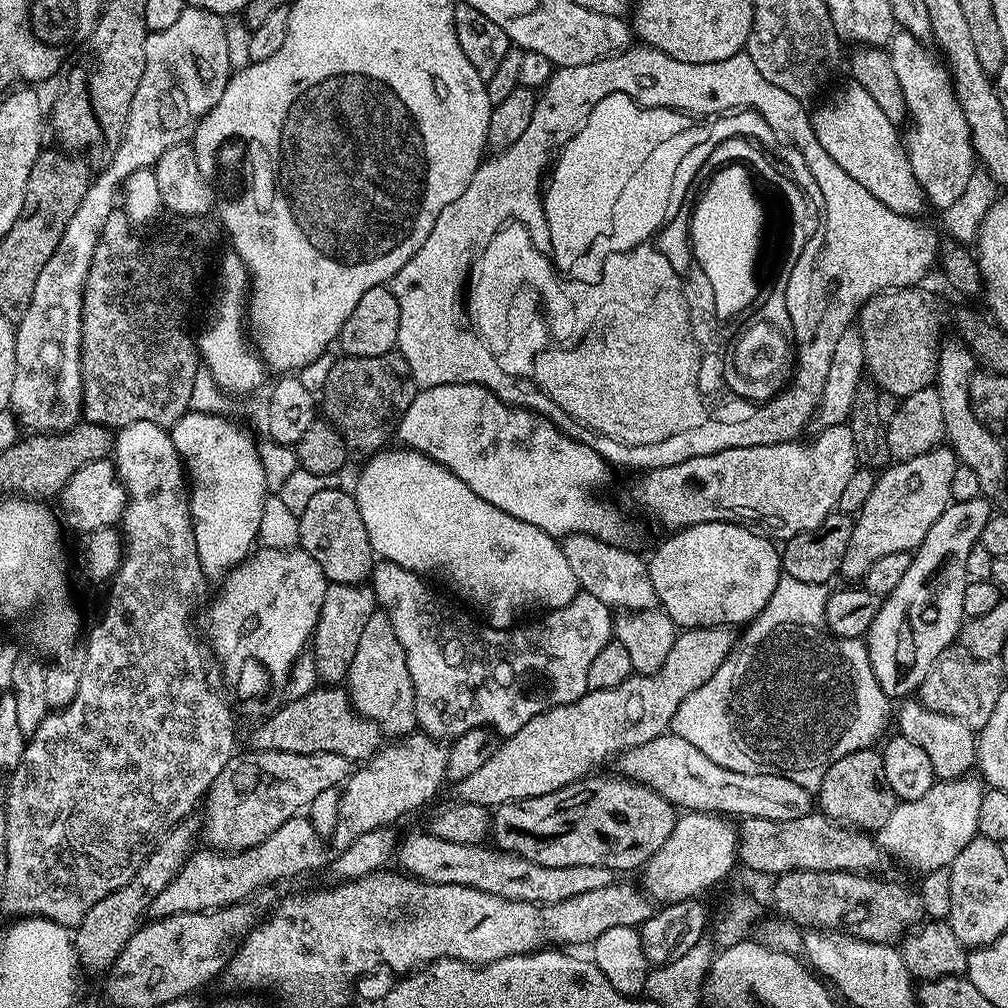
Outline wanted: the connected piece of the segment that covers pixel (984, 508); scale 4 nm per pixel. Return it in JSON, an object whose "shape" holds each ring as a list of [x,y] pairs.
{"shape":[[[984,498],[971,500],[959,505],[960,516],[945,514],[942,518],[938,518],[938,522],[930,526],[924,541],[912,552],[910,570],[906,570],[902,582],[894,586],[890,595],[883,597],[878,618],[874,618],[870,626],[866,643],[874,678],[878,678],[878,686],[882,686],[882,690],[889,698],[911,697],[919,689],[926,674],[930,674],[930,666],[934,666],[935,662],[932,656],[939,658],[936,655],[936,648],[940,648],[940,636],[916,636],[916,632],[940,632],[940,592],[944,592],[944,584],[948,584],[948,580],[952,580],[952,584],[960,584],[960,564],[966,564],[970,550],[980,539],[982,526],[986,526],[988,519],[994,515],[994,508],[986,501],[988,500]]]}

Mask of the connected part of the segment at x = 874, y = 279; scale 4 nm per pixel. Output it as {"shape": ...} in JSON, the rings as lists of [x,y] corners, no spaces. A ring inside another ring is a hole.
{"shape":[[[629,47],[598,62],[586,62],[586,66],[556,68],[539,93],[534,118],[530,118],[530,126],[526,126],[522,138],[518,138],[518,142],[506,151],[493,155],[493,160],[488,158],[480,163],[474,178],[470,178],[470,186],[466,186],[466,190],[462,190],[462,194],[458,194],[458,198],[454,198],[454,202],[438,214],[438,222],[434,222],[434,230],[430,230],[426,242],[418,246],[418,254],[414,254],[414,258],[410,258],[410,262],[392,276],[390,287],[394,298],[398,298],[400,315],[396,348],[406,358],[417,389],[447,384],[480,384],[517,408],[542,409],[544,417],[553,424],[561,425],[565,412],[577,425],[588,420],[592,428],[612,432],[612,436],[620,436],[620,440],[660,440],[660,436],[668,436],[668,432],[677,432],[679,428],[692,428],[692,424],[700,424],[700,420],[748,420],[748,416],[756,412],[756,404],[760,404],[760,408],[768,408],[768,404],[776,404],[778,394],[785,391],[786,384],[779,382],[772,392],[768,392],[768,396],[764,396],[764,400],[744,400],[743,392],[733,388],[729,380],[731,356],[700,356],[700,340],[740,341],[754,322],[754,314],[720,314],[720,302],[716,301],[712,277],[708,276],[708,312],[704,312],[708,320],[704,320],[704,316],[700,316],[700,320],[692,316],[688,296],[684,296],[684,292],[676,292],[676,288],[680,288],[680,280],[676,280],[676,272],[672,272],[672,268],[664,272],[664,268],[648,268],[648,264],[644,264],[644,308],[636,308],[636,314],[630,306],[622,308],[612,290],[606,294],[604,256],[610,256],[616,262],[616,252],[624,252],[624,248],[612,246],[614,230],[618,230],[620,200],[616,200],[616,216],[606,220],[604,230],[600,228],[585,251],[575,257],[573,268],[563,275],[558,274],[545,253],[532,245],[527,227],[514,222],[517,216],[542,211],[539,205],[532,204],[532,187],[538,182],[534,176],[543,174],[547,154],[572,136],[576,129],[581,129],[584,116],[588,116],[588,108],[592,108],[604,92],[612,92],[612,88],[635,90],[638,93],[637,104],[676,104],[676,108],[709,112],[713,118],[733,110],[758,112],[774,131],[782,134],[787,143],[800,151],[802,158],[806,158],[806,166],[810,166],[810,174],[814,174],[814,182],[818,182],[818,190],[822,190],[824,203],[824,238],[820,244],[824,253],[818,258],[820,284],[816,286],[816,292],[820,294],[820,314],[824,314],[824,342],[830,340],[828,350],[834,350],[838,338],[853,327],[863,304],[876,293],[897,288],[915,289],[916,283],[932,267],[937,267],[941,237],[936,237],[926,225],[919,224],[919,219],[896,215],[890,206],[882,206],[870,190],[858,186],[858,182],[854,182],[854,178],[850,178],[850,174],[846,174],[846,170],[842,170],[842,166],[838,166],[838,162],[834,162],[834,158],[830,158],[818,142],[809,109],[804,109],[805,101],[794,94],[786,94],[786,90],[774,86],[774,82],[762,78],[747,51],[734,54],[734,58],[726,58],[722,62],[695,64],[678,62],[657,48],[636,47]],[[664,376],[668,376],[668,384],[672,384],[672,388],[692,388],[692,392],[688,392],[688,396],[668,396],[668,400],[664,400]],[[515,378],[533,380],[557,405],[548,404],[543,408],[543,394],[534,385]]]}

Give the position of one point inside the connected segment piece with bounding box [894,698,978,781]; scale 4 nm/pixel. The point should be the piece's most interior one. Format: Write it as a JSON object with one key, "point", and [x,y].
{"point":[951,746]}

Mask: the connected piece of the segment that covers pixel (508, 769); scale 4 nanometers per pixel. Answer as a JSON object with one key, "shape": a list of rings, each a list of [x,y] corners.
{"shape":[[[727,624],[681,631],[674,646],[670,646],[666,662],[654,675],[633,674],[614,690],[589,690],[574,702],[530,718],[522,730],[507,737],[490,754],[479,770],[455,781],[455,799],[492,810],[498,804],[538,798],[585,779],[611,756],[619,758],[634,746],[665,735],[672,727],[674,714],[678,714],[678,706],[714,678],[718,666],[726,662],[737,643],[737,629]]]}

